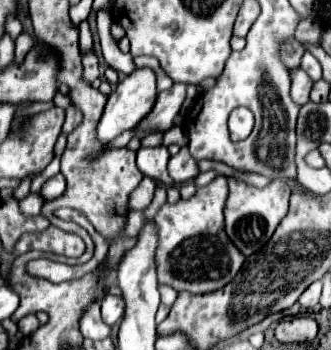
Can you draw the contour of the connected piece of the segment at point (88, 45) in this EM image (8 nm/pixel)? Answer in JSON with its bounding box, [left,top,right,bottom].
[79,22,93,54]

